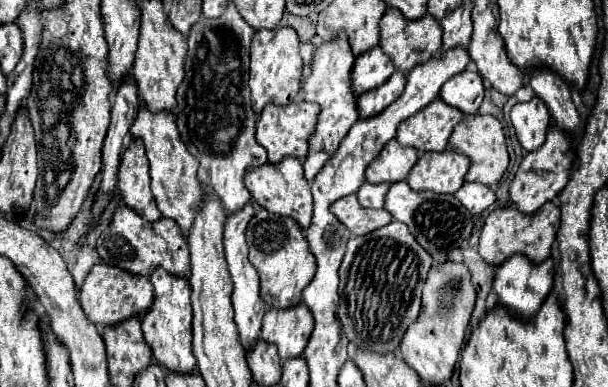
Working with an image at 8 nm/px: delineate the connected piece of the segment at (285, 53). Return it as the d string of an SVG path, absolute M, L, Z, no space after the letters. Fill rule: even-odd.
M277 26L273 30L255 32L251 42L251 68L249 68L249 88L253 110L261 112L265 104L289 104L301 90L303 80L303 58L299 54L299 36L291 26Z

